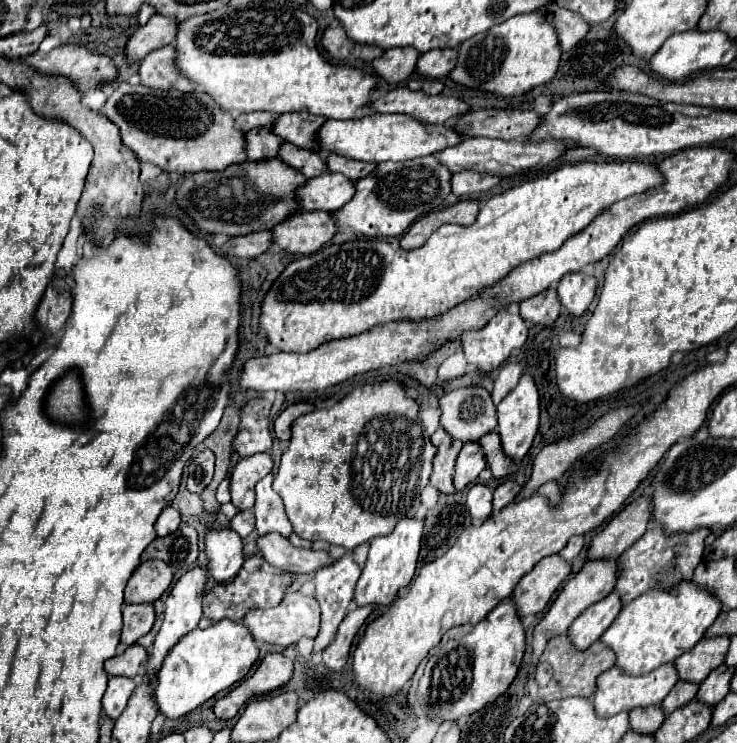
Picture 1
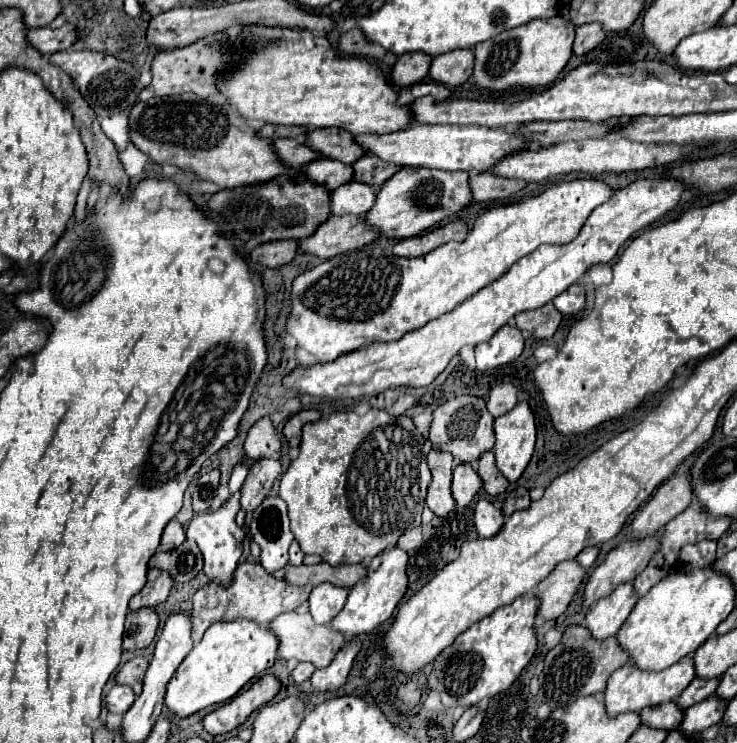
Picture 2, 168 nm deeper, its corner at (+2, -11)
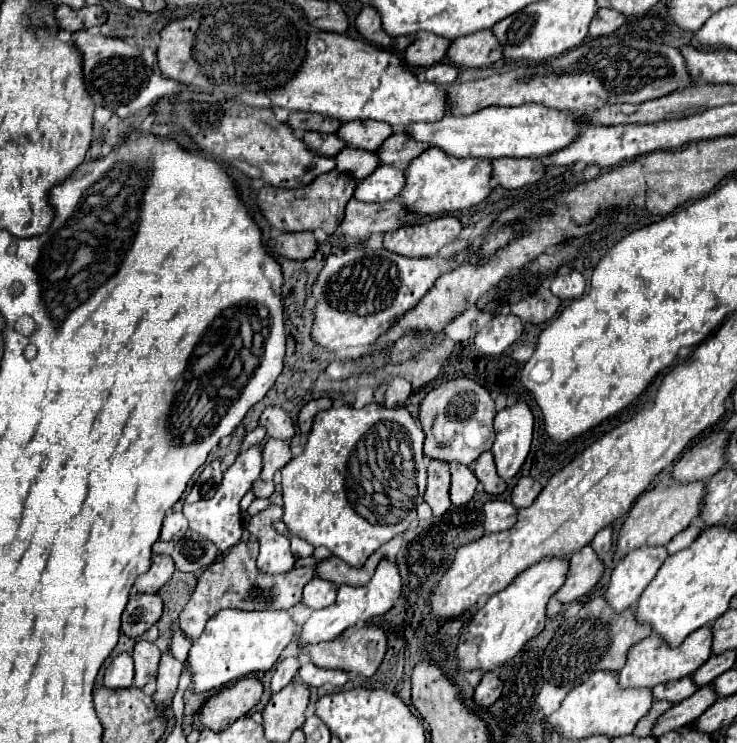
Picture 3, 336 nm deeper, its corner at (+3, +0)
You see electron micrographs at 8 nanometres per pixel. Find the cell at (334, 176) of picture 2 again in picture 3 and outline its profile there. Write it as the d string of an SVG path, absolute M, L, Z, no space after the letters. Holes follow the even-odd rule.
M344 147L336 157L336 171L360 181L364 177L368 177L368 173L372 173L372 169L378 167L376 163L376 155L372 151L364 151L364 149L352 149L352 147Z

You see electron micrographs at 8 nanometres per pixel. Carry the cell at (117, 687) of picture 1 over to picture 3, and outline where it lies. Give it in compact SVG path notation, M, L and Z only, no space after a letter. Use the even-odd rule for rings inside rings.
M122 653L112 659L104 673L104 687L108 689L128 689L132 687L134 677L134 661L128 653Z

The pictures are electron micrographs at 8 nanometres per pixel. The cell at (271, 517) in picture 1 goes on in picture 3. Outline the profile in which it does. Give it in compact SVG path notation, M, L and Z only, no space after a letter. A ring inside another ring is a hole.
M272 503L264 511L254 515L248 525L248 531L260 543L258 567L264 573L286 573L296 561L290 551L290 541L274 529L274 523L282 521L282 513L282 507Z

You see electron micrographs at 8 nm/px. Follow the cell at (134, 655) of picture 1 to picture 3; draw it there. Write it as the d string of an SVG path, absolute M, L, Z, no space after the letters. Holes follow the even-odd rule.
M138 641L134 651L132 651L132 659L134 659L134 685L136 687L144 687L148 681L152 681L156 677L158 671L158 661L160 661L160 649L154 643L148 641Z

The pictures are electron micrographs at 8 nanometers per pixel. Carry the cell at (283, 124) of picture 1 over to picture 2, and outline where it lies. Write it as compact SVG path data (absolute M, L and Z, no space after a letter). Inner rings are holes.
M343 128L313 130L307 134L307 144L323 156L339 160L343 164L353 164L353 160L359 160L363 154L367 154L361 152L357 144L353 144L353 134L345 132Z

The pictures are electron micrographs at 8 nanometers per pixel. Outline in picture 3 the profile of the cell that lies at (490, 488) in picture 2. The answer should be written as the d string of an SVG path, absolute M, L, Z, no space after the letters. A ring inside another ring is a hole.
M490 451L482 453L476 461L474 461L474 475L478 477L478 481L484 485L486 493L492 495L500 495L506 491L506 483L504 479L498 477L496 473L496 465L494 465L494 457Z

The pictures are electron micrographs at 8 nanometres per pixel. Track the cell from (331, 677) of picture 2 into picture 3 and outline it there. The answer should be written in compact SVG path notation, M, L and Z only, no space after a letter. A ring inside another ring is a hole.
M304 663L298 675L308 687L342 687L348 679L348 673L342 669L320 669L312 663Z

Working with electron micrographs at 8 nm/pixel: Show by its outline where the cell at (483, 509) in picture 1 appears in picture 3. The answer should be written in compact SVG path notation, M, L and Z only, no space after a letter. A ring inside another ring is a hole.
M492 499L484 503L484 527L488 533L496 531L506 531L516 523L516 507L508 501Z

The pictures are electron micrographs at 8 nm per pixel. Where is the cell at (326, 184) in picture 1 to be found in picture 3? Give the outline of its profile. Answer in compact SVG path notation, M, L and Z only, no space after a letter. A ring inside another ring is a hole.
M380 165L364 181L356 183L354 199L358 201L390 201L404 187L404 171L394 165Z

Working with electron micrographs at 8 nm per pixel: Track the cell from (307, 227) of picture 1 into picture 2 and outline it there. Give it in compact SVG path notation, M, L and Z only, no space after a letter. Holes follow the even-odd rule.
M333 216L325 224L317 228L317 232L305 240L301 240L301 250L313 254L321 260L333 258L341 252L357 250L371 244L377 236L369 224L365 224L365 216Z

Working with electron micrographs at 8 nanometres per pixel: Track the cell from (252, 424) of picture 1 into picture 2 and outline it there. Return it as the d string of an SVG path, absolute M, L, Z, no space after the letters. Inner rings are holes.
M265 416L259 422L255 422L255 426L247 434L245 452L253 460L279 456L279 452L281 452L281 438L279 438L271 418Z

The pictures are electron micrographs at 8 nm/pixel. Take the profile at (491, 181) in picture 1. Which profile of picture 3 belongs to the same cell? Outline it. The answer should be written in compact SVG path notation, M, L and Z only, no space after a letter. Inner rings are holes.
M500 159L492 161L492 179L504 189L520 189L536 183L544 175L544 165L538 159Z

